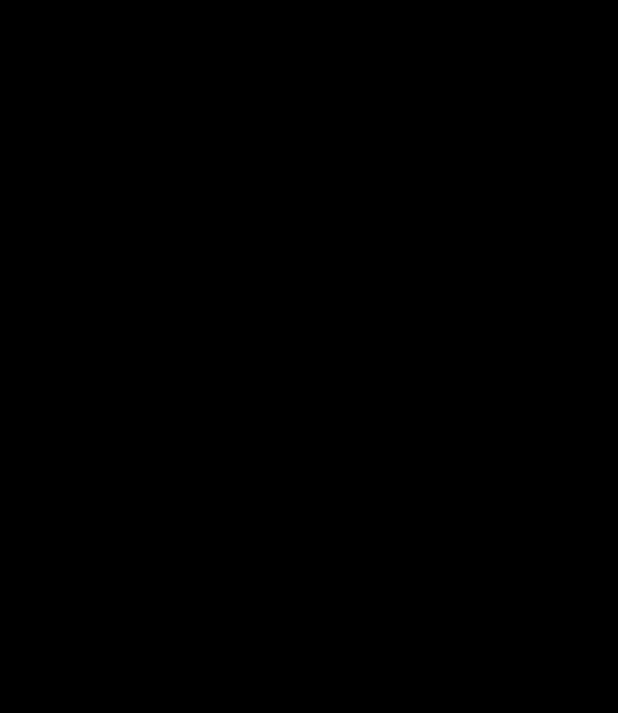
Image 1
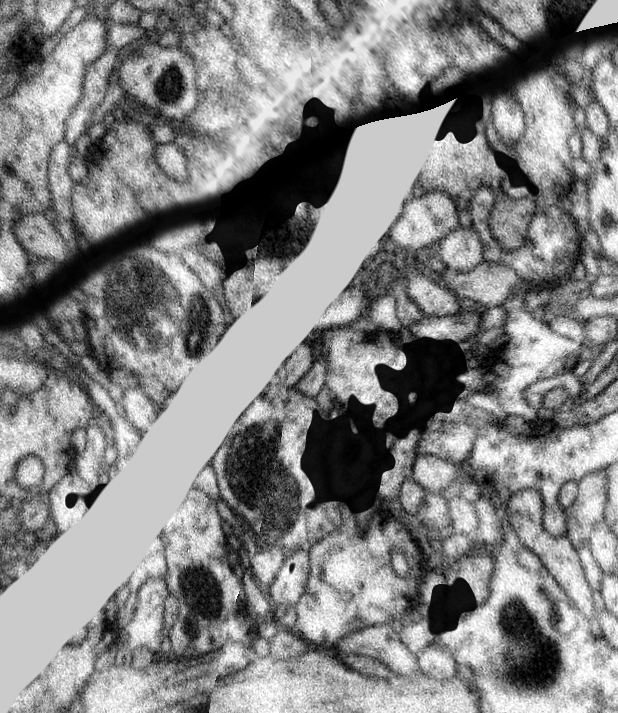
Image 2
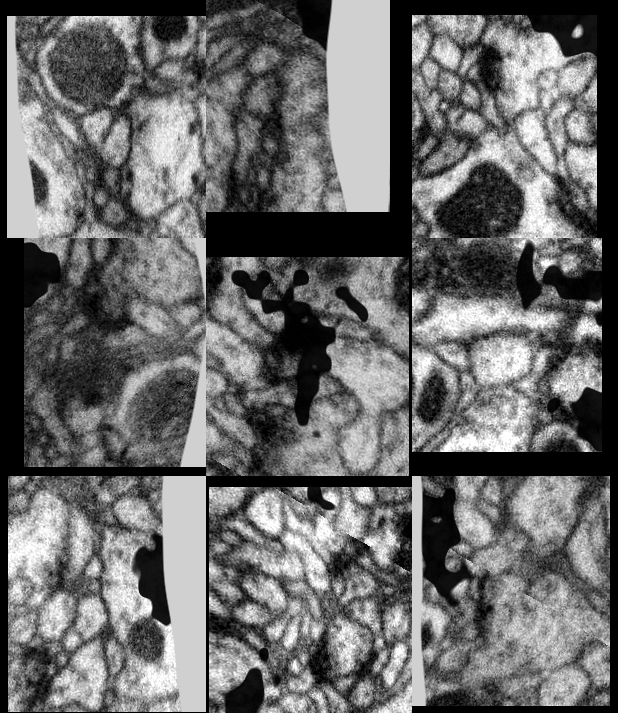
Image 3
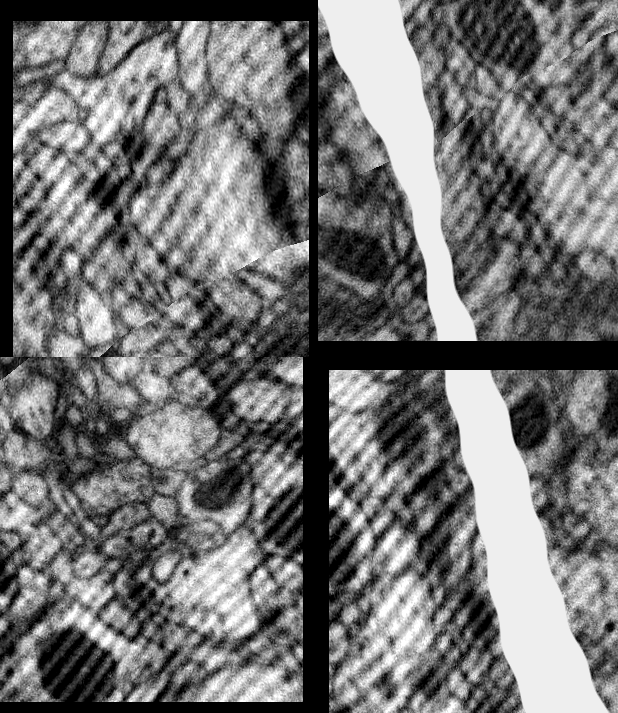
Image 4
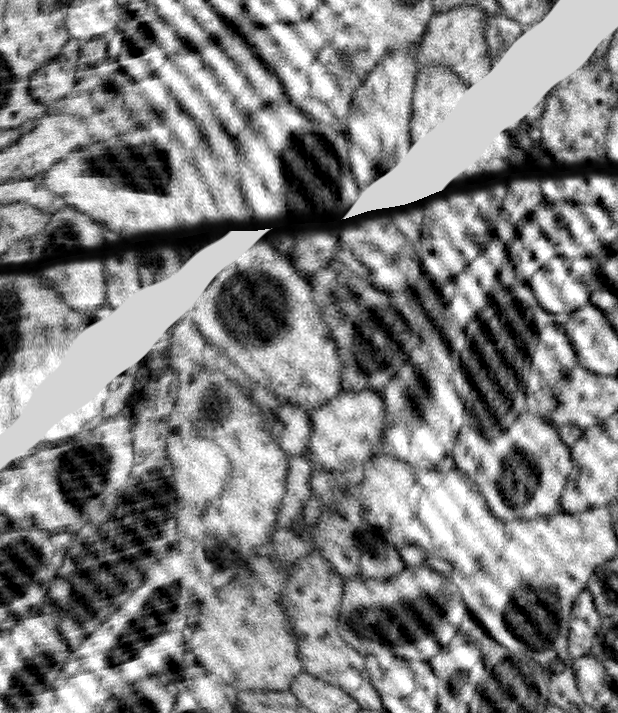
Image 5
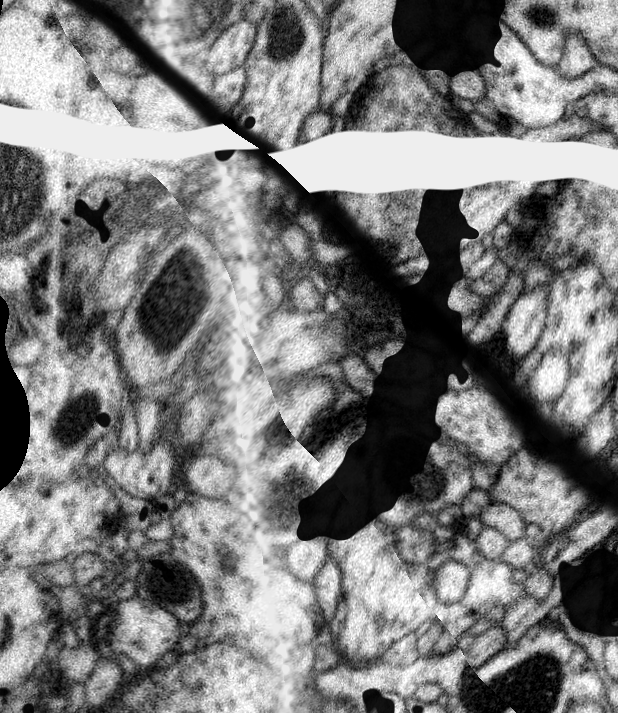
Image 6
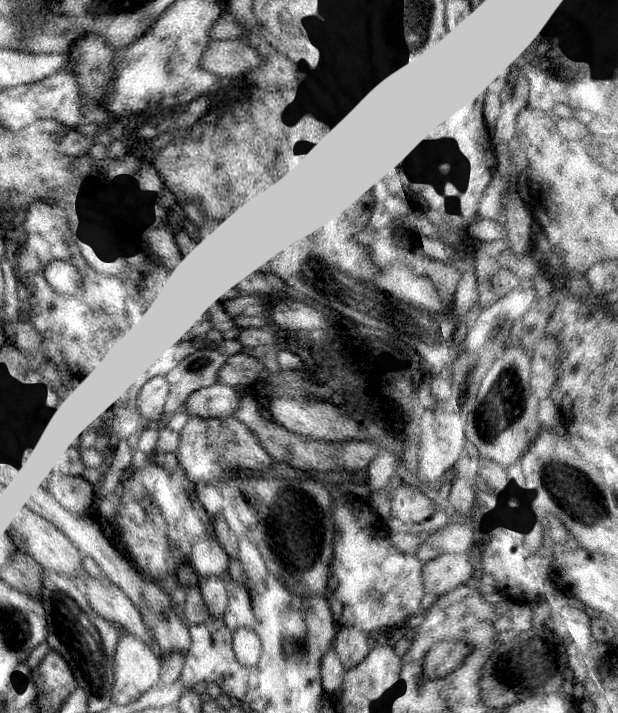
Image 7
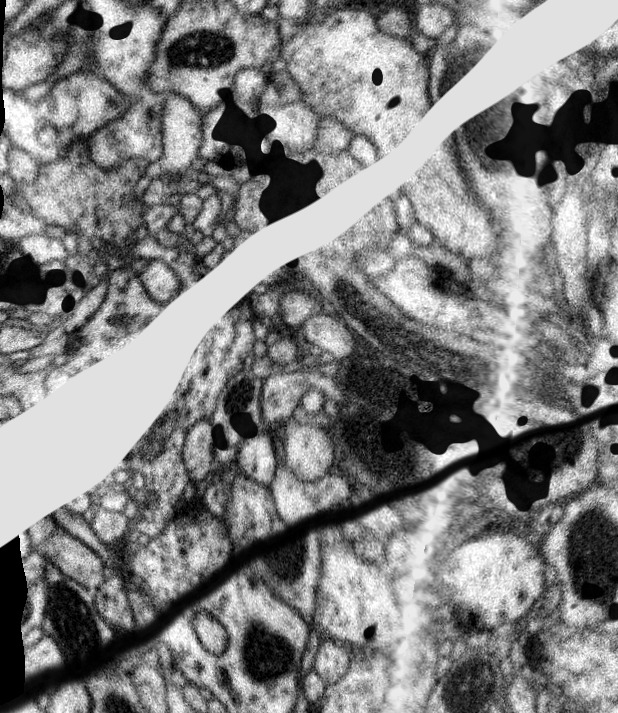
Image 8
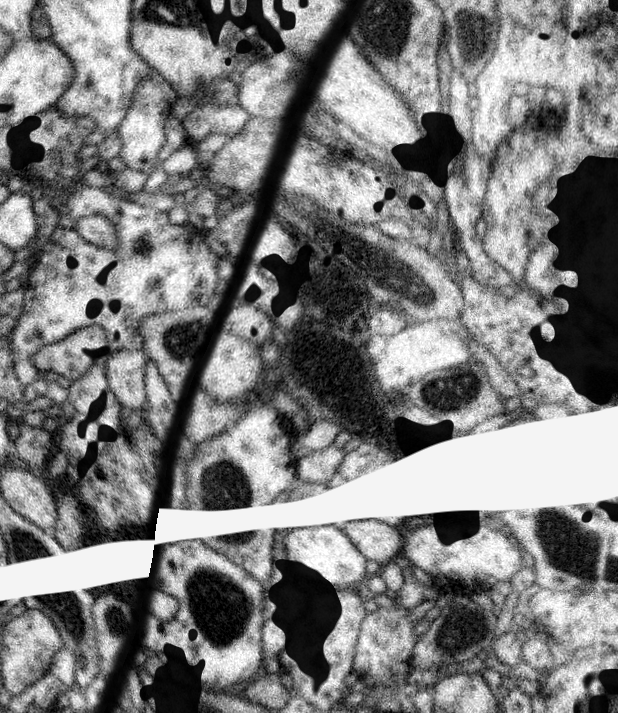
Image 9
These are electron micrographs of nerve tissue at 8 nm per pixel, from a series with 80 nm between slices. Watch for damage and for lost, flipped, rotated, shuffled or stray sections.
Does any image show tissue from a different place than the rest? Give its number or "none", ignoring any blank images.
5

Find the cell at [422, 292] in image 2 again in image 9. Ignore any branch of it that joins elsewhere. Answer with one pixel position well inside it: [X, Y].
[126, 374]

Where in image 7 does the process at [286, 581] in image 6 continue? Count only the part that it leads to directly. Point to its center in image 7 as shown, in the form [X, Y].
[365, 689]

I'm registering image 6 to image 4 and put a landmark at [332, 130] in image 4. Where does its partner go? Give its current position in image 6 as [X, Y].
[305, 100]

